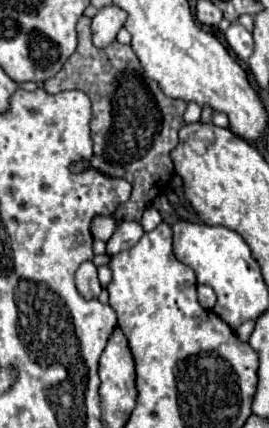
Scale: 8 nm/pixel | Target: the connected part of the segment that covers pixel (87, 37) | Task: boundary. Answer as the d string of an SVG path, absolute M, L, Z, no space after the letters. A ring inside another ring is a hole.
M90 19L78 21L78 47L76 53L64 63L60 73L44 83L46 93L60 93L66 89L80 89L92 101L92 141L94 157L86 163L72 165L72 171L94 167L102 173L122 177L132 185L132 195L122 203L114 217L120 221L140 221L146 203L164 193L174 169L170 151L178 145L178 131L184 125L186 103L162 95L160 87L144 77L144 69L130 45L112 41L104 49L92 45ZM164 113L164 123L162 123Z

